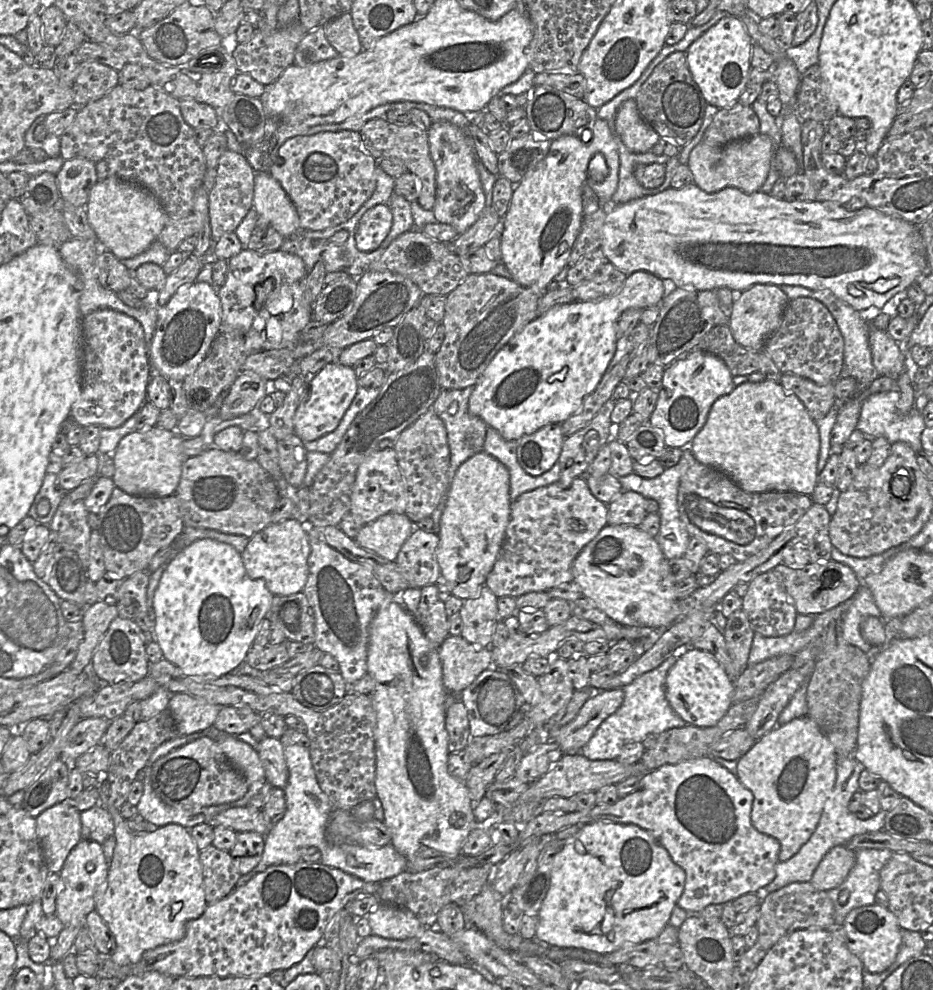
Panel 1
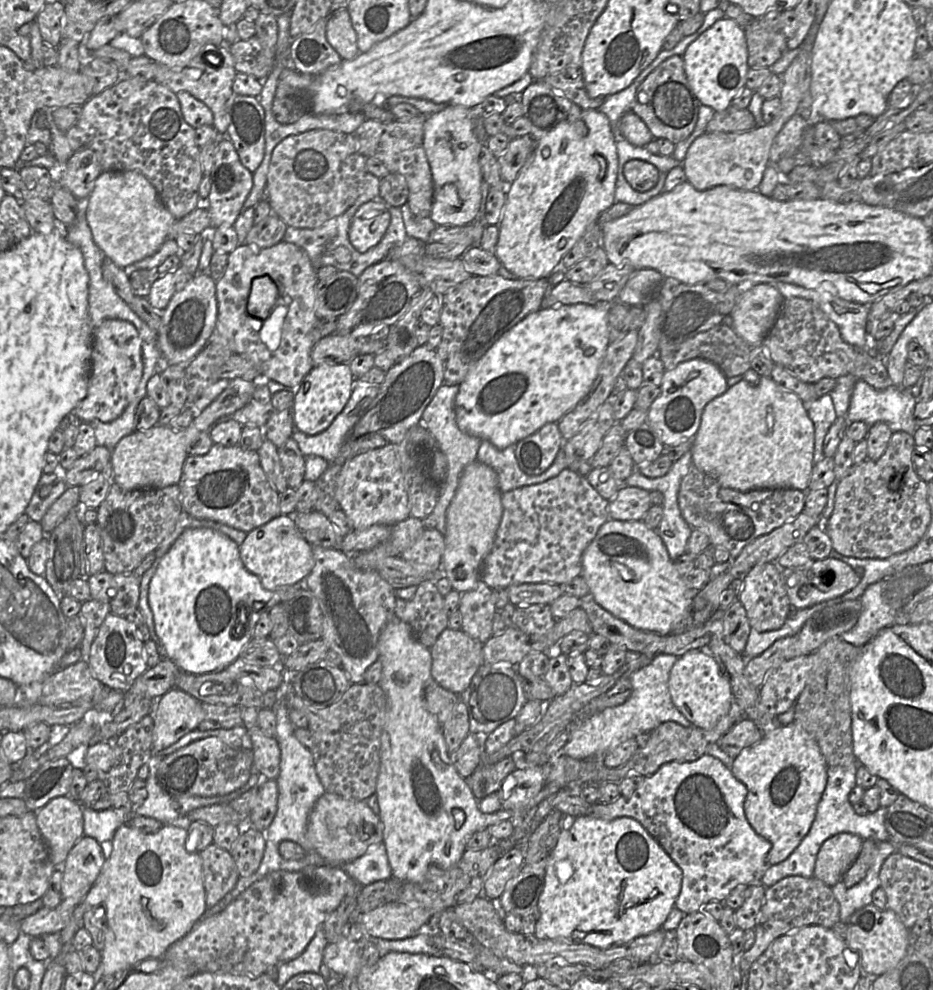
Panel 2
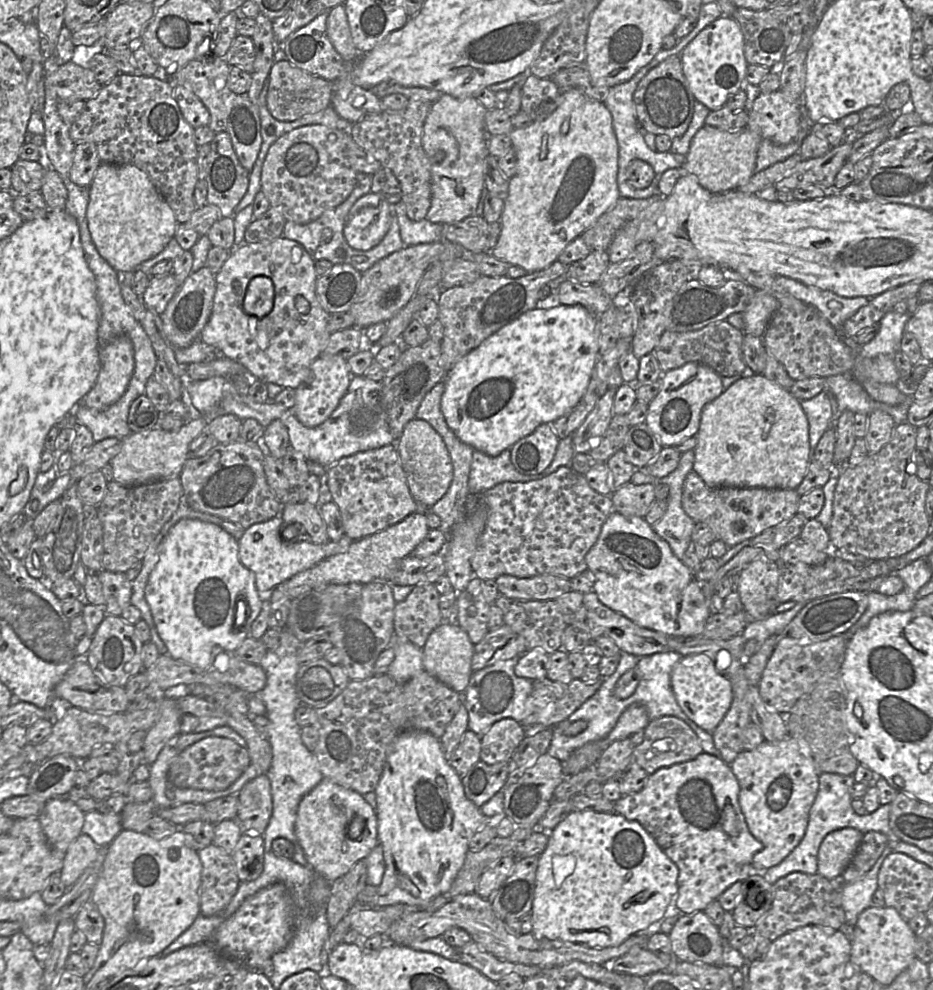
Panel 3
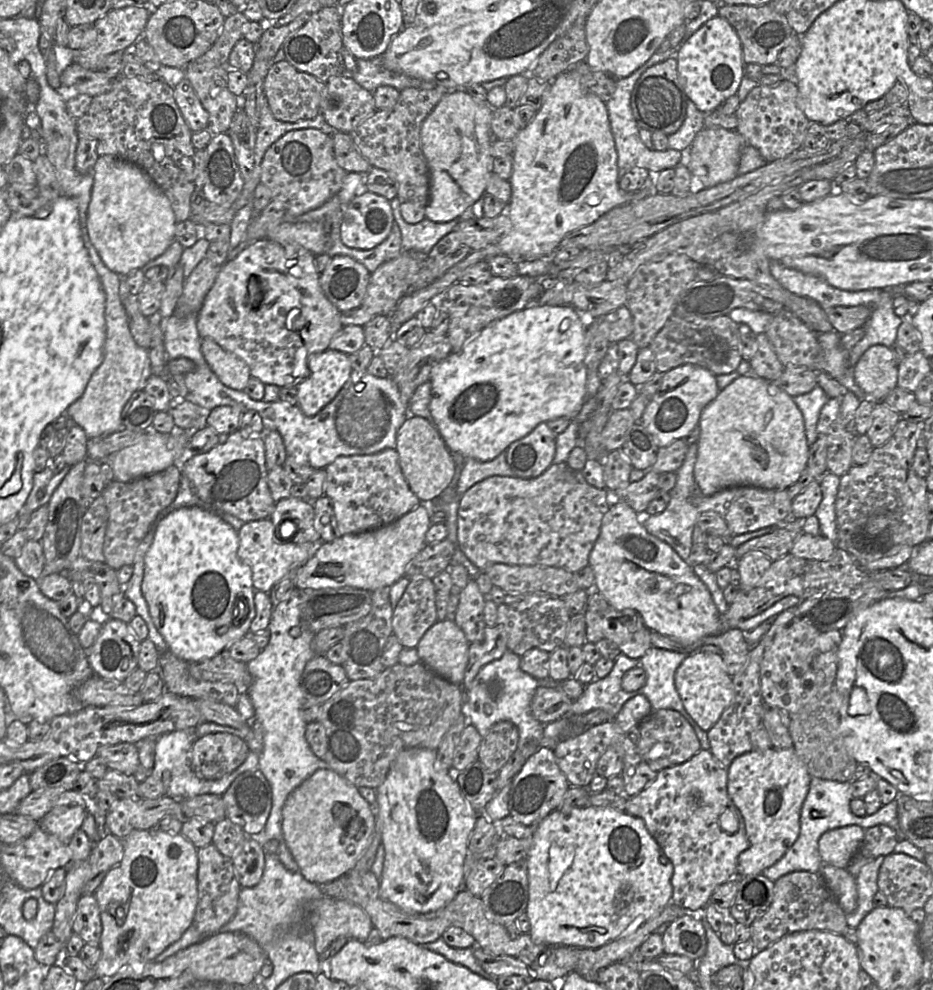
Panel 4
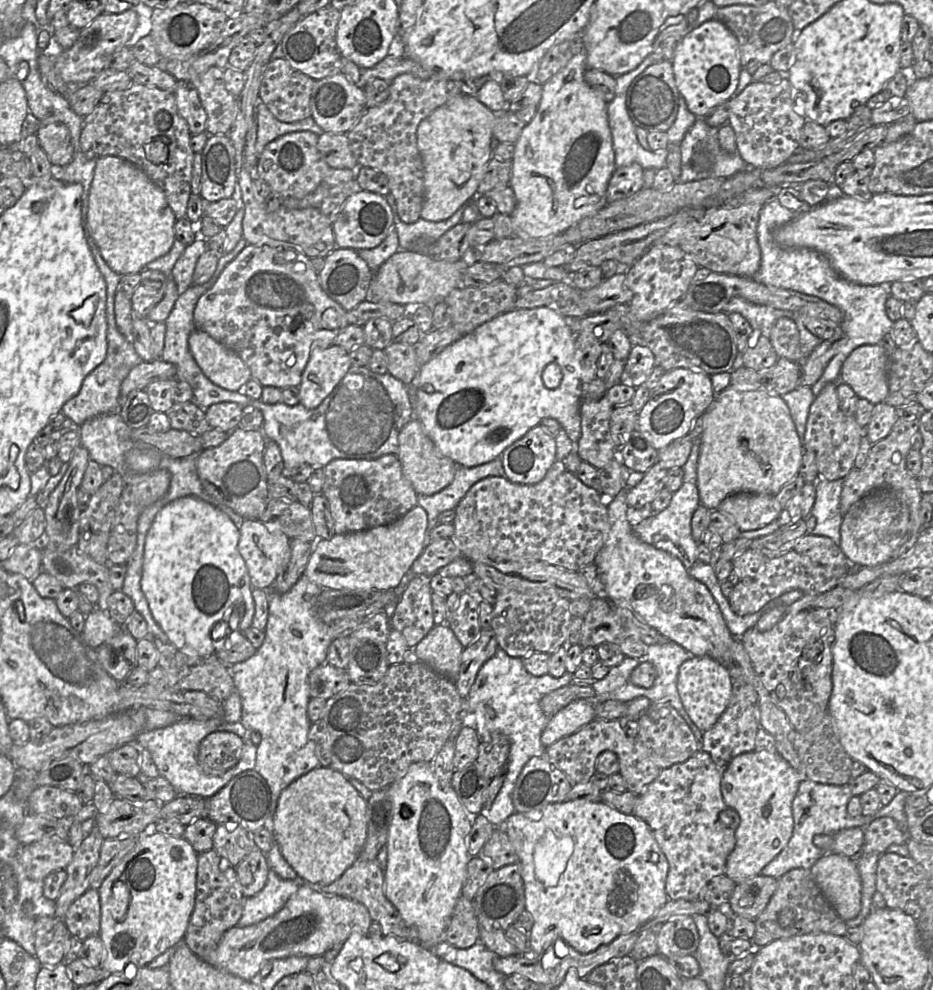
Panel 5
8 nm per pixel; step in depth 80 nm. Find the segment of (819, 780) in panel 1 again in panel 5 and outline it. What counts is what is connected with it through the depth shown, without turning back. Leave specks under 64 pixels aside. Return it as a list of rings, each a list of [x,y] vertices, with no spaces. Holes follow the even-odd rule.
[[[751,751],[734,757],[722,770],[721,794],[725,804],[734,809],[740,817],[740,823],[735,830],[735,847],[727,858],[725,875],[737,885],[746,880],[761,875],[762,869],[770,863],[789,842],[794,820],[792,802],[798,791],[800,775],[778,753],[767,751]]]

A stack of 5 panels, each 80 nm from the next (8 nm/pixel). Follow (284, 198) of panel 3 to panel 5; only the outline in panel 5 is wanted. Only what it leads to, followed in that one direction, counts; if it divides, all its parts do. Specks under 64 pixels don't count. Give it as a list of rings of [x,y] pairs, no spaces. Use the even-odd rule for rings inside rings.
[[[310,131],[291,132],[269,142],[258,156],[255,175],[263,179],[272,194],[281,197],[303,198],[314,192],[331,168],[318,148],[319,136]]]

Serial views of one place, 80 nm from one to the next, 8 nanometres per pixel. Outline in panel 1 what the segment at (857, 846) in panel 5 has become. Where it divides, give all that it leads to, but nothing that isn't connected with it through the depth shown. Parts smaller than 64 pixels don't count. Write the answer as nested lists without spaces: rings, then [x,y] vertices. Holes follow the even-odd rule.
[[[845,845],[830,849],[816,868],[811,883],[829,891],[841,885],[856,862],[855,851]]]

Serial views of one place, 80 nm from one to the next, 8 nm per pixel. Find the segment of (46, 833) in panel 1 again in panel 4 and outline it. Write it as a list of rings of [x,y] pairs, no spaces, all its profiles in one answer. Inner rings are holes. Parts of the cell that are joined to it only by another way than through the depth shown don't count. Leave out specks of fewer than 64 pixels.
[[[57,806],[38,823],[46,833],[68,845],[75,832],[81,828],[87,814],[88,809],[81,806]]]

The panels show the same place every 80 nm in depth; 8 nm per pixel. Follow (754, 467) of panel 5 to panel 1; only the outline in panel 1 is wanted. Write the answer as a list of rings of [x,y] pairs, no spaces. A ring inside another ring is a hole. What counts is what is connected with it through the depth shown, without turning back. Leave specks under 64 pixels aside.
[[[765,379],[744,382],[712,405],[705,424],[689,445],[694,458],[707,466],[724,472],[748,493],[797,492],[811,496],[817,483],[817,463],[820,450],[819,430],[815,420],[801,400],[786,391],[778,382]]]

